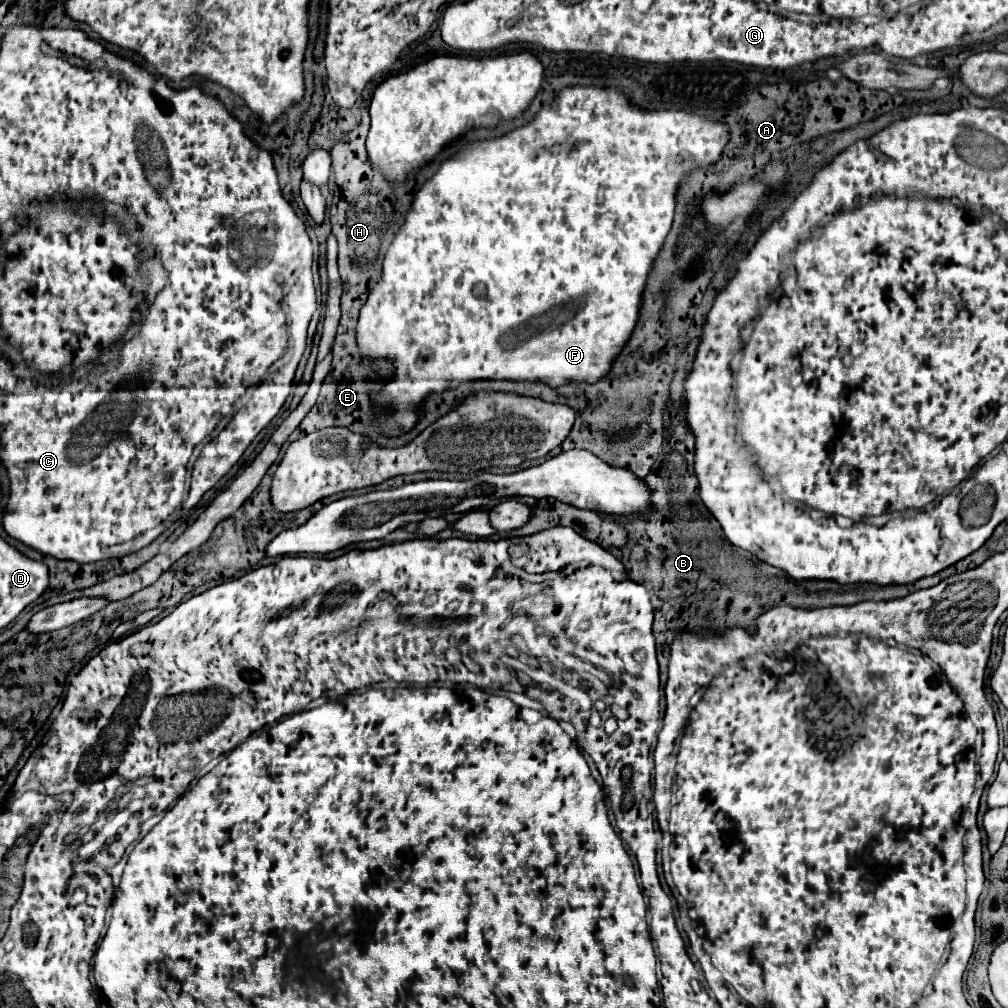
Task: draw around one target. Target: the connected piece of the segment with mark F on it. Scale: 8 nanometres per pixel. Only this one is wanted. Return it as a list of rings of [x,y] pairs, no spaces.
[[[572,86],[572,88],[564,88],[554,100],[552,104],[546,104],[532,122],[524,124],[522,128],[510,132],[508,136],[502,136],[502,138],[496,138],[496,140],[482,140],[482,142],[476,142],[476,144],[470,144],[466,146],[460,154],[456,154],[454,158],[446,160],[438,172],[416,192],[414,196],[414,202],[412,202],[412,208],[406,216],[406,222],[402,226],[402,230],[396,234],[390,250],[386,252],[386,258],[384,258],[384,270],[382,270],[382,278],[380,282],[376,284],[376,288],[372,290],[372,294],[368,296],[366,304],[362,306],[360,310],[360,320],[358,320],[358,344],[360,344],[360,354],[362,358],[376,358],[376,356],[384,356],[384,358],[390,358],[394,360],[394,379],[389,377],[389,374],[370,374],[370,380],[384,380],[386,386],[382,390],[370,390],[368,394],[374,392],[376,394],[370,394],[370,397],[375,397],[376,404],[380,404],[382,408],[386,408],[388,404],[394,406],[394,416],[390,418],[390,422],[386,424],[386,434],[398,434],[400,430],[410,430],[418,418],[416,414],[416,408],[418,404],[432,392],[442,392],[446,388],[454,388],[458,386],[458,382],[462,380],[474,380],[474,378],[512,378],[512,380],[542,380],[546,382],[548,386],[556,388],[564,382],[596,382],[600,378],[604,378],[610,370],[610,362],[618,356],[618,352],[622,350],[622,346],[626,344],[626,340],[630,338],[634,326],[636,326],[636,320],[638,320],[638,308],[640,308],[640,294],[644,290],[644,284],[646,284],[646,274],[652,266],[652,260],[654,256],[658,254],[670,226],[672,226],[672,220],[674,220],[674,194],[676,194],[676,186],[680,184],[680,180],[684,178],[686,172],[690,172],[692,168],[696,166],[702,166],[702,164],[712,164],[714,160],[718,160],[724,144],[728,140],[728,128],[726,124],[722,122],[716,122],[716,120],[708,120],[708,118],[702,118],[702,116],[696,116],[696,114],[688,114],[688,112],[682,112],[682,110],[664,110],[664,112],[646,112],[646,110],[640,110],[636,106],[630,106],[626,96],[622,96],[620,92],[614,92],[614,90],[604,90],[604,88],[596,88],[596,86]]]

